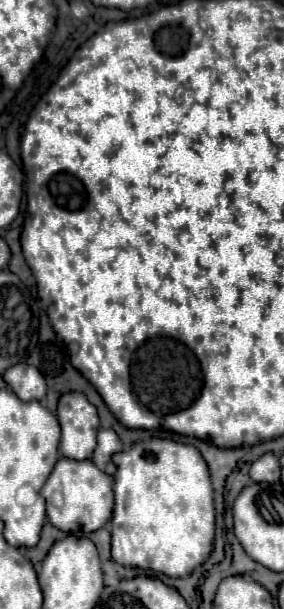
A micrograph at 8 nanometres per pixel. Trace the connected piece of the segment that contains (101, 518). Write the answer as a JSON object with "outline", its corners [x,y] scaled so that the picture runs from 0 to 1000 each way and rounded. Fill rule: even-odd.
{"outline":[[[211,752],[169,782],[155,801],[141,811],[162,818],[162,841],[183,864],[232,877],[261,880],[303,880],[317,874],[352,870],[387,851],[394,851],[394,831],[401,831],[401,808],[394,808],[401,788],[366,778],[359,772],[324,762],[324,755],[239,755]]]}

